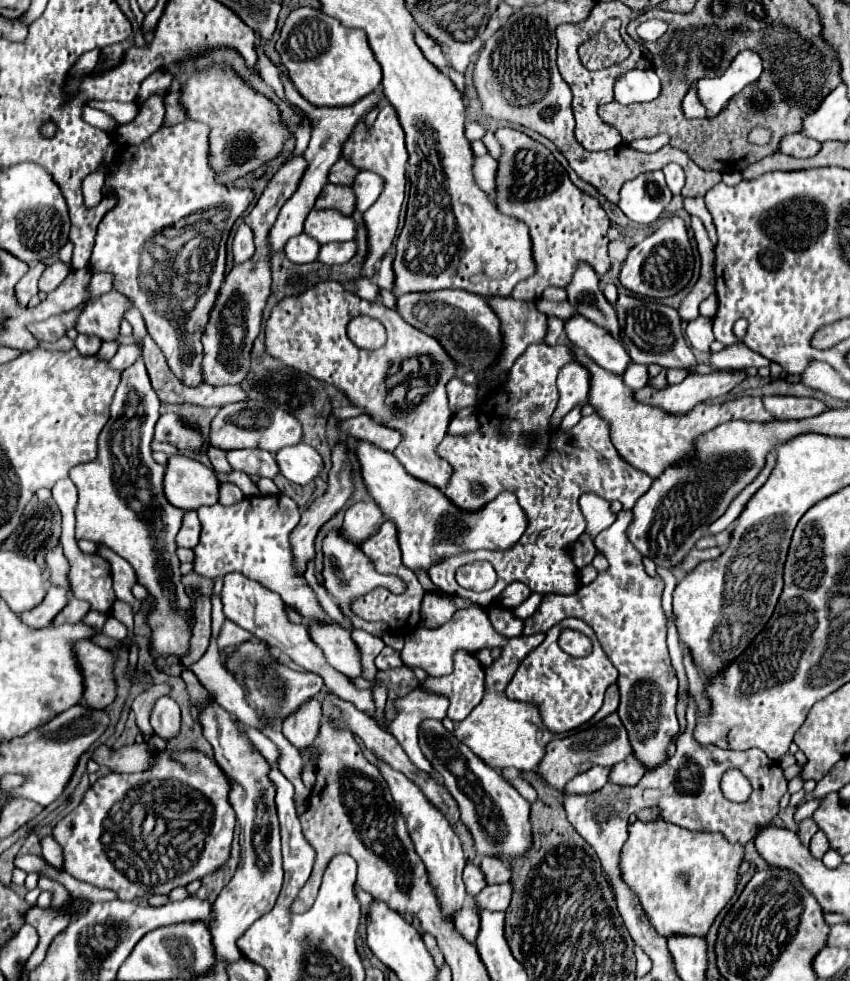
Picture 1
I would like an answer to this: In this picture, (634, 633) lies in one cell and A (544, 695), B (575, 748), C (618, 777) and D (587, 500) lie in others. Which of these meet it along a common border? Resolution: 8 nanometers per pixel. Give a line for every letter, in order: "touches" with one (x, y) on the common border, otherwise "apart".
A: touches (596, 638)
B: touches (626, 730)
C: touches (639, 760)
D: touches (606, 527)

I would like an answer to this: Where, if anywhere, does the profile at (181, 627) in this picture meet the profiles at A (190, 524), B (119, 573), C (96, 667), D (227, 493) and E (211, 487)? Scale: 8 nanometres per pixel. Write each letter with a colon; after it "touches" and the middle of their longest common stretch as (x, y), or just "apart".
A: touches (178, 529)
B: touches (122, 558)
C: apart
D: apart
E: touches (166, 495)

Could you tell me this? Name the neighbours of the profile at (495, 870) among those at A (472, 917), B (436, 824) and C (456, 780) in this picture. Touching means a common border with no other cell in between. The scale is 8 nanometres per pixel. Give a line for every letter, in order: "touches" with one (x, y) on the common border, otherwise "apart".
A: apart
B: apart
C: touches (494, 857)

